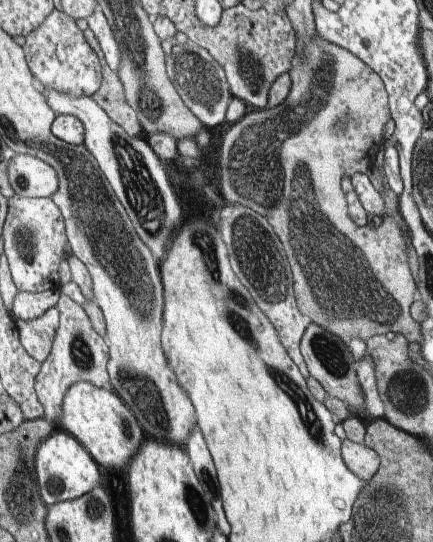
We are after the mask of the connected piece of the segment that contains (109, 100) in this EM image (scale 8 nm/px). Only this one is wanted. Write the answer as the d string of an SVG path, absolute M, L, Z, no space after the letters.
M90 28L83 31L86 41L100 59L102 64L102 86L91 97L101 106L112 120L119 123L129 135L133 137L144 136L143 126L136 111L127 103L125 88L119 74L114 72L106 62L105 54L100 48L99 40Z

